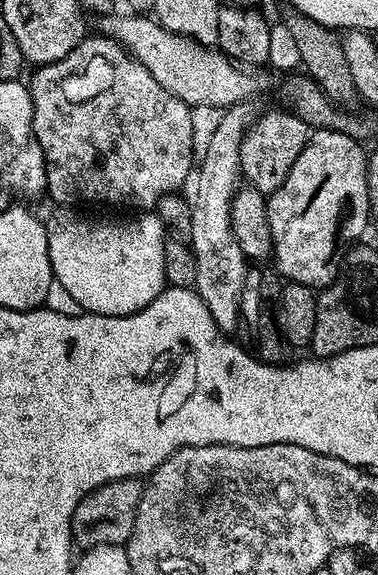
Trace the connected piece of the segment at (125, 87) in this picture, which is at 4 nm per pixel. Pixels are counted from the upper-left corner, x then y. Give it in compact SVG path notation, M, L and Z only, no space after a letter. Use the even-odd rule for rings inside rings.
M92 36L85 37L84 41L79 42L74 49L72 49L71 54L67 54L64 58L63 65L67 66L84 66L84 74L60 74L56 78L56 86L60 89L60 95L56 98L56 118L57 122L52 122L52 110L48 106L40 106L37 105L34 110L34 122L37 127L42 131L42 137L40 138L40 146L45 150L44 152L44 163L46 164L46 180L48 181L48 185L46 187L46 194L47 197L52 197L56 204L80 204L76 202L121 202L124 206L140 206L136 208L152 208L155 207L157 200L162 197L163 194L170 194L181 189L180 185L183 184L184 181L188 178L188 173L192 170L192 114L193 111L190 107L183 102L181 98L178 96L174 96L170 93L166 88L162 86L162 84L158 84L158 80L154 80L154 76L150 71L143 66L143 64L137 60L136 58L132 57L131 54L128 53L127 50L124 49L120 43L116 42L110 37L107 36L95 36L96 38L92 38ZM91 86L97 86L100 91L97 94L92 94L88 98L88 94L84 90L88 90Z

